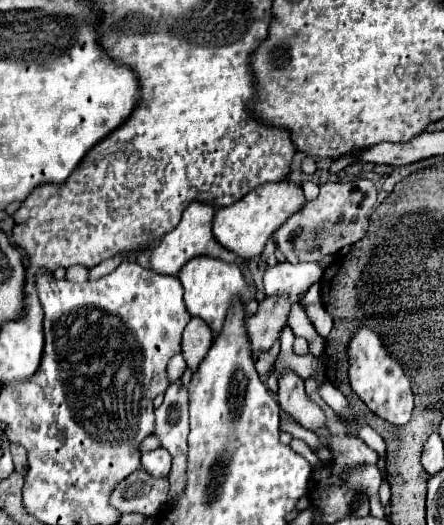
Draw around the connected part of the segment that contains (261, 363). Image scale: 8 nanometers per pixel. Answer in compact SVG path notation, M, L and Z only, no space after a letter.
M276 341L269 351L257 352L253 354L255 368L260 376L269 373L269 369L276 360L280 352L280 341Z

